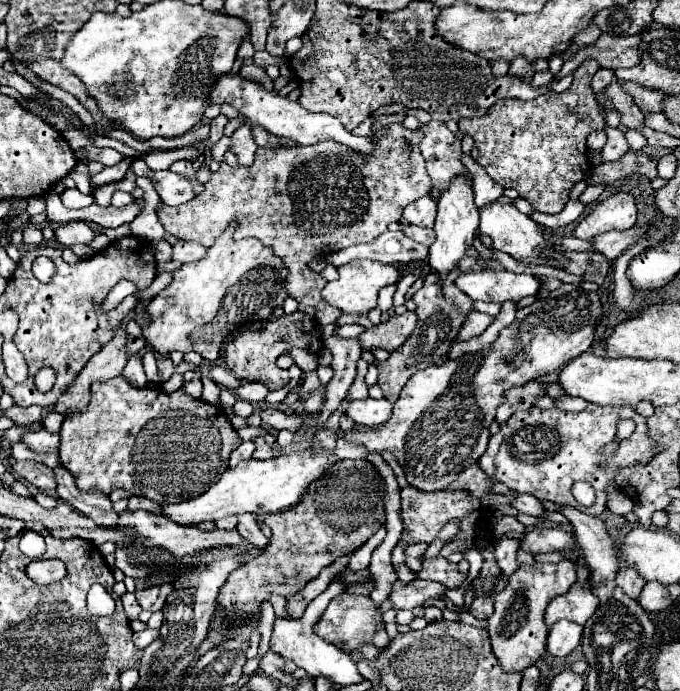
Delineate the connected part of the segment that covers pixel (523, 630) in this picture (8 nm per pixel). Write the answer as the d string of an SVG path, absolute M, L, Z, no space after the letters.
M562 559L558 563L534 563L520 565L516 573L508 575L506 589L498 593L494 599L494 613L488 619L488 635L492 643L492 651L502 663L506 671L524 671L534 665L536 659L546 652L548 628L544 621L546 605L558 597L568 593L568 589L576 581L576 565L570 559Z

